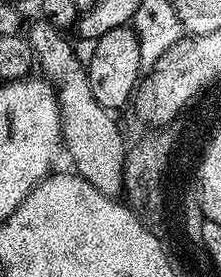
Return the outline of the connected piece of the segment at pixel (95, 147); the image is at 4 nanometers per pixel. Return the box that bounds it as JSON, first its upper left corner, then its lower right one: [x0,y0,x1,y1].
[27,21,127,197]

